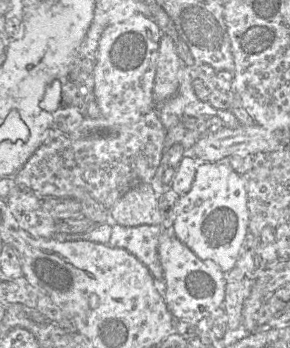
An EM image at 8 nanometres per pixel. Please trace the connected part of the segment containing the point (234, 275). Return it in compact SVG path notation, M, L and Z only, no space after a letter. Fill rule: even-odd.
M236 265L226 273L226 288L223 307L227 315L228 330L241 326L244 301L251 294L251 284L245 273Z

